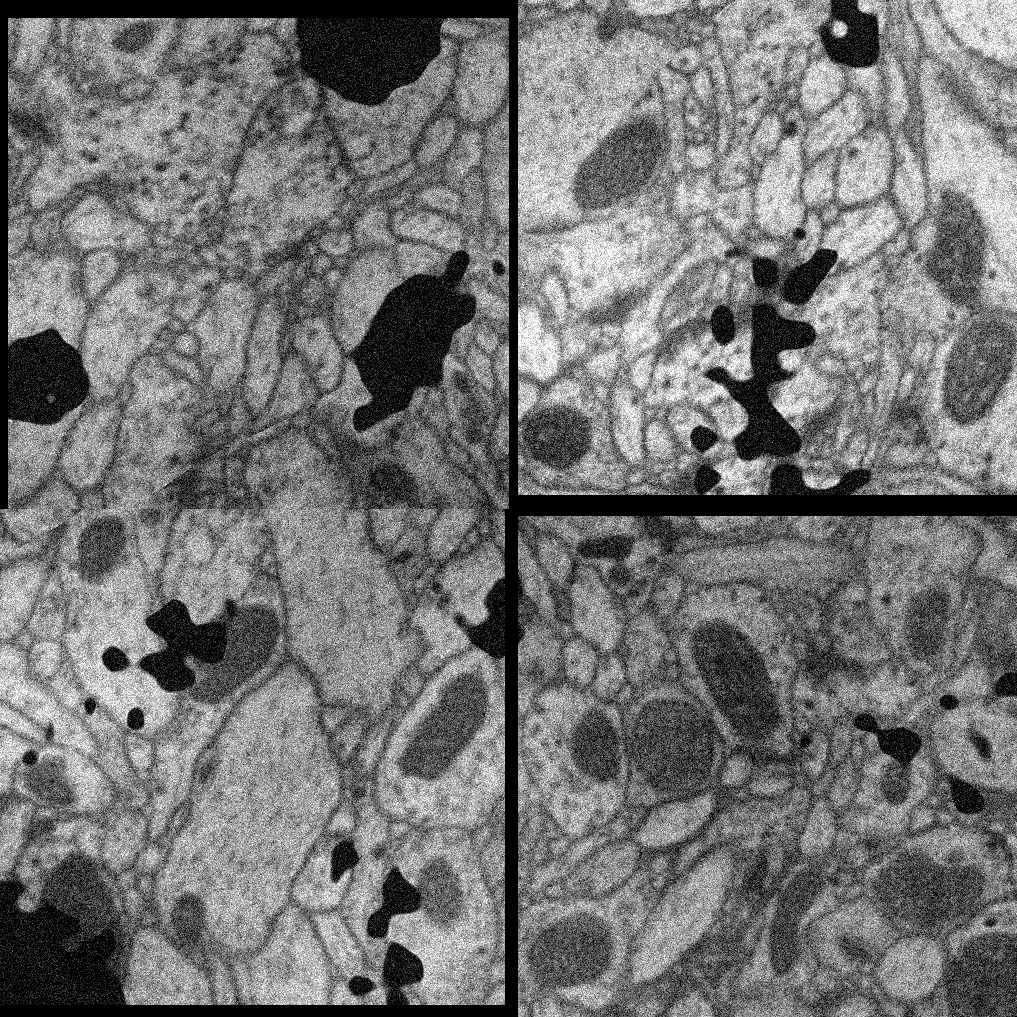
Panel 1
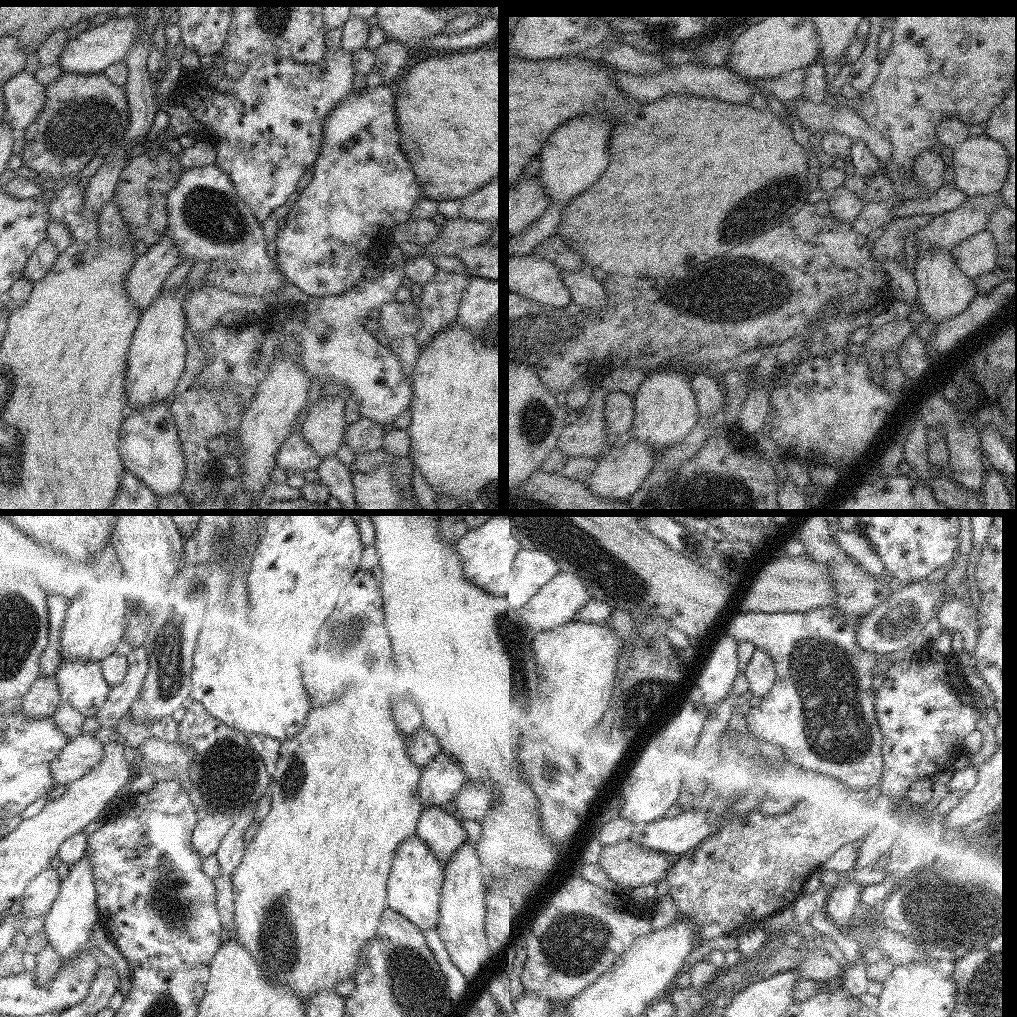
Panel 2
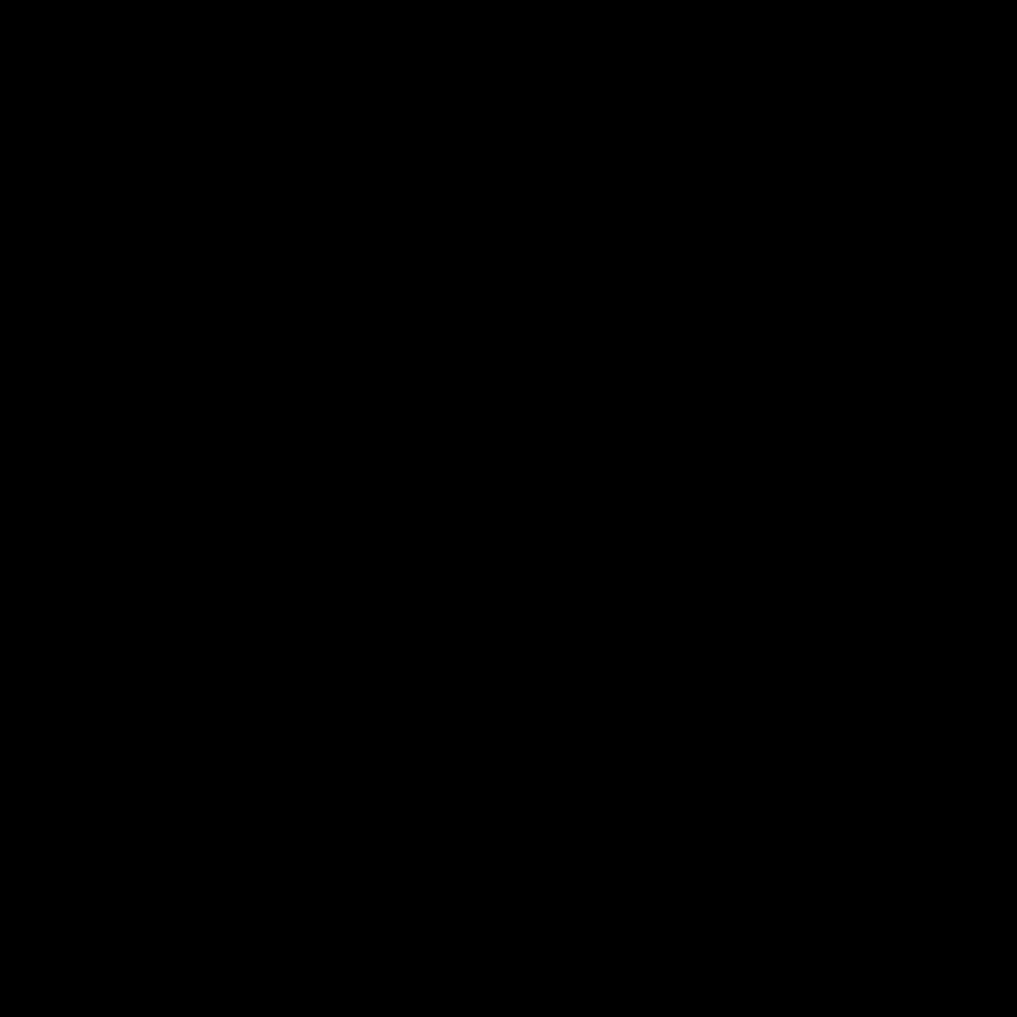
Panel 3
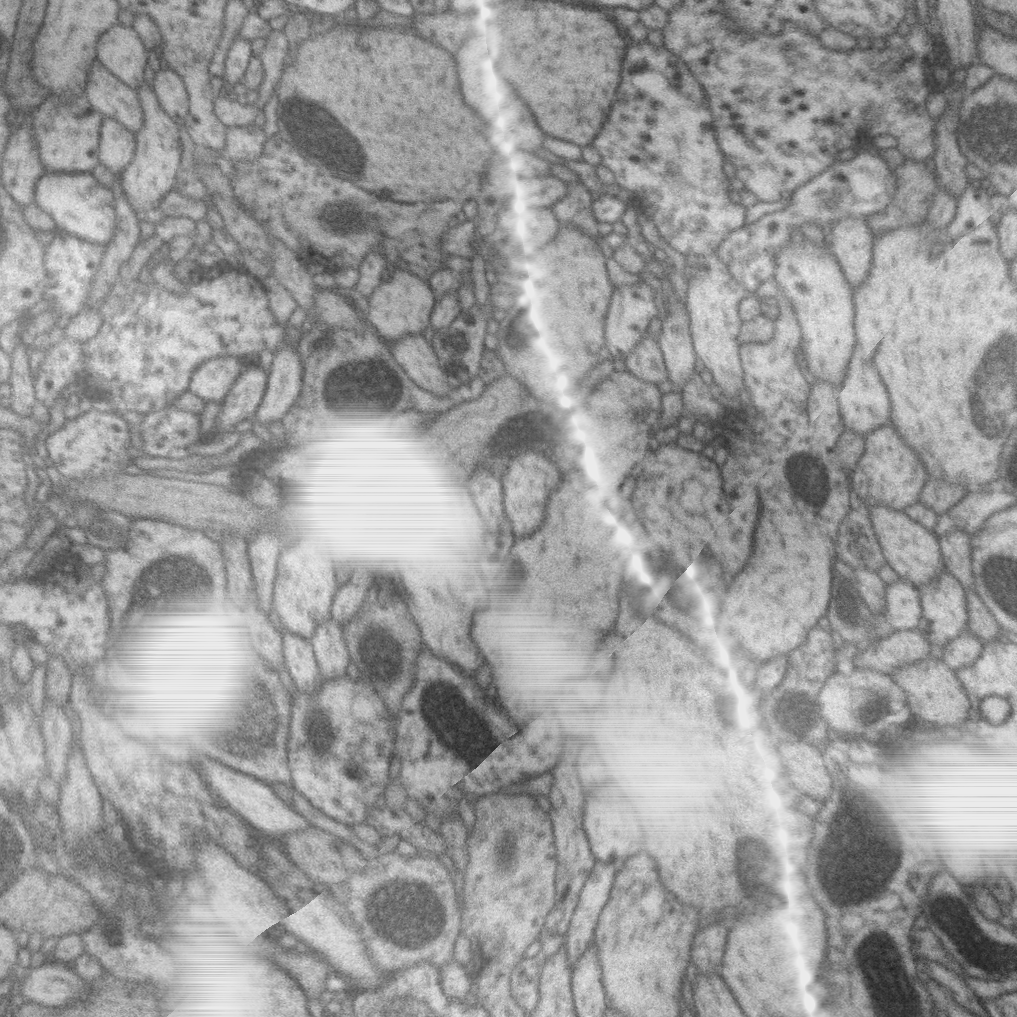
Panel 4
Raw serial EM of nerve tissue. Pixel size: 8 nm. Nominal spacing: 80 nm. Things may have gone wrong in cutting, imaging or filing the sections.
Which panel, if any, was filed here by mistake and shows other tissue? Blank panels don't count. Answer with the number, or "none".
none

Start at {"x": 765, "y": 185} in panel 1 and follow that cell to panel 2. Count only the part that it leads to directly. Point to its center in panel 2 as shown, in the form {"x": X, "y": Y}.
{"x": 942, "y": 288}

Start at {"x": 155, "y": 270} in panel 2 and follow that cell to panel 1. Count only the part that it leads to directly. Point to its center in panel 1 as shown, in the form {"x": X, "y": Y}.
{"x": 100, "y": 266}

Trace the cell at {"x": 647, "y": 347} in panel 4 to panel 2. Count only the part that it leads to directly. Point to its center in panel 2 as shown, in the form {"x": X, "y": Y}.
{"x": 364, "y": 437}

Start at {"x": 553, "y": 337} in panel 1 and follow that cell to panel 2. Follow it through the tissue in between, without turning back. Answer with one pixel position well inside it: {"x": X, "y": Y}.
{"x": 666, "y": 408}

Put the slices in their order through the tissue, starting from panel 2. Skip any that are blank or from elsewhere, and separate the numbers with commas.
2, 4, 1

